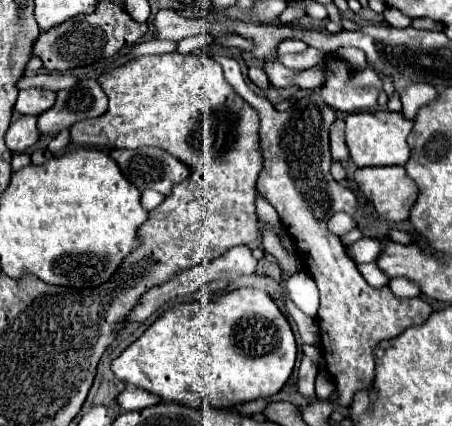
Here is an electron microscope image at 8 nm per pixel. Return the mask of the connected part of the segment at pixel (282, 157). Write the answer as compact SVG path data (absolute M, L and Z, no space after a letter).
M214 55L214 61L222 65L224 77L234 87L234 91L258 111L258 133L264 167L260 171L256 187L258 193L278 211L282 225L286 225L286 231L298 247L298 257L302 259L304 267L312 271L314 281L320 289L320 309L316 315L320 327L320 343L324 349L328 371L332 373L334 381L338 379L340 405L348 407L356 391L368 389L372 385L374 347L384 339L400 335L412 325L422 325L430 317L432 307L420 297L400 299L392 295L388 287L370 287L356 269L356 263L346 255L346 247L340 243L340 239L326 229L328 217L336 211L347 211L356 219L356 223L362 219L359 219L355 194L336 183L330 175L332 159L328 129L336 119L334 109L330 109L330 105L326 105L320 95L310 93L304 99L296 101L290 111L280 113L268 99L248 89L236 59L232 59L230 55Z

